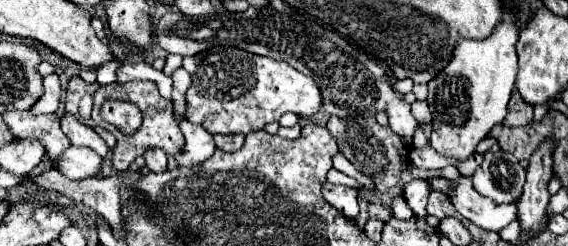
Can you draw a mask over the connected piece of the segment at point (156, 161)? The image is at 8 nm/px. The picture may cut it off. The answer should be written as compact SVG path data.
M152 149L152 151L146 151L144 153L144 159L146 159L146 167L152 171L152 173L164 173L166 171L166 165L168 165L168 155L160 149Z

